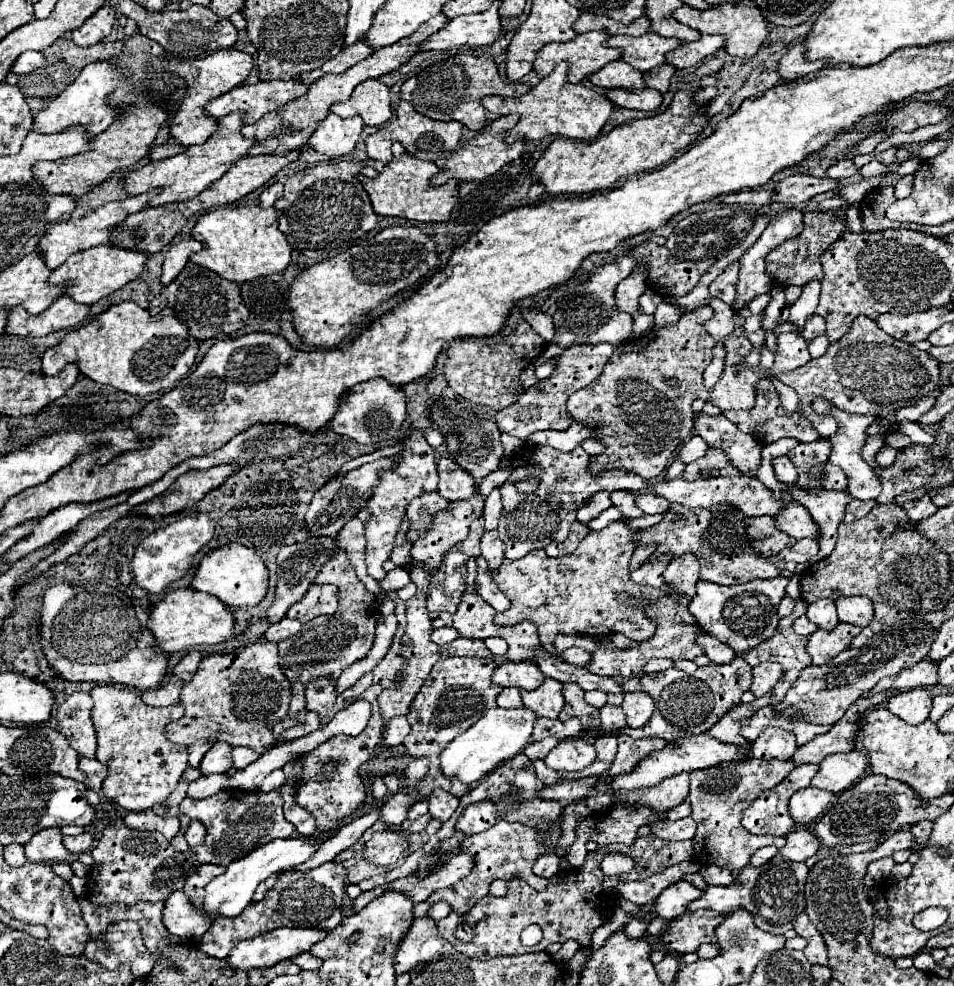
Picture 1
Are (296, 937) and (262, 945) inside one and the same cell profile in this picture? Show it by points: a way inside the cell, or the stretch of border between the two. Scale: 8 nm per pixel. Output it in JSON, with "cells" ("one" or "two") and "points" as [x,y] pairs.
{"cells":"one","points":[[279,947]]}

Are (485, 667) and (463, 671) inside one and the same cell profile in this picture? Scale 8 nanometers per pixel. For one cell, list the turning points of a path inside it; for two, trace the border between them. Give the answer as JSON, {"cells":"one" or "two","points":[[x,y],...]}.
{"cells":"one","points":[[476,670]]}

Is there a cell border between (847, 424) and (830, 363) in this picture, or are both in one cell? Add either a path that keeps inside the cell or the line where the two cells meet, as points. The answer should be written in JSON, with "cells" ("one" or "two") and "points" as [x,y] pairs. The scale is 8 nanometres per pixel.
{"cells":"two","points":[[812,401],[819,396],[825,397],[832,405],[835,405],[838,409],[845,410],[845,412],[858,415],[873,415],[874,417]]}

